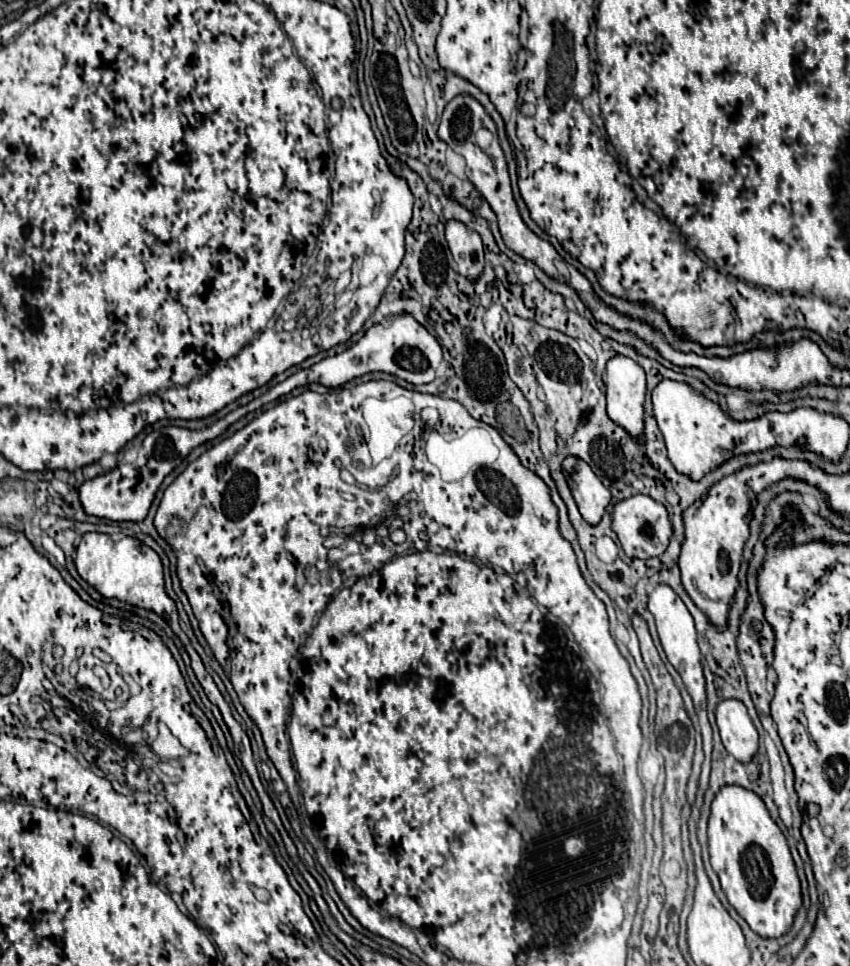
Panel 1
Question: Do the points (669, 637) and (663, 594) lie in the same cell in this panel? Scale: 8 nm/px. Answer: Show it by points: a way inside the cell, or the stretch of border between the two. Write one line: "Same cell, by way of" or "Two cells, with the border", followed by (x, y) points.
Same cell, by way of (671, 616)

